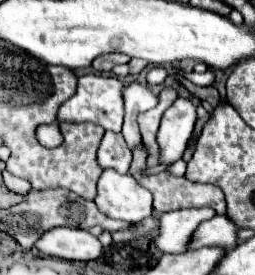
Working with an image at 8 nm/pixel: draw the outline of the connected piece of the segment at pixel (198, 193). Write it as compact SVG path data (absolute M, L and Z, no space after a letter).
M141 143L133 149L133 161L129 167L129 173L133 175L135 181L139 181L139 185L143 185L145 189L149 189L155 197L153 207L157 213L165 213L165 211L177 211L177 209L187 209L187 207L213 207L219 215L225 215L227 205L225 205L225 197L223 191L219 187L211 187L205 183L191 183L185 177L175 177L169 173L159 173L159 175L147 175L147 147Z

